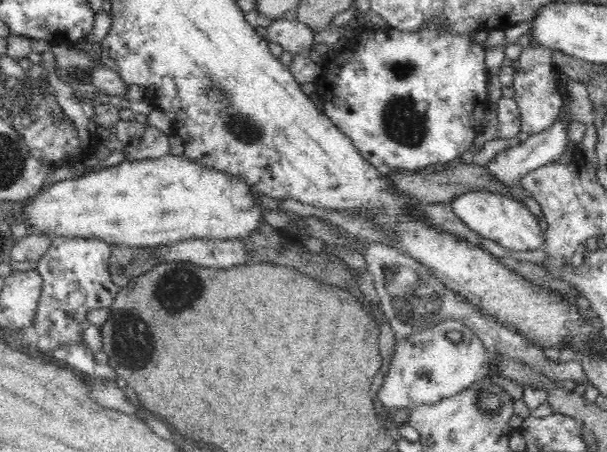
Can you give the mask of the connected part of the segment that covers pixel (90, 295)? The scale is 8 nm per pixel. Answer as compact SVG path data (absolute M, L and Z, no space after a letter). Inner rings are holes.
M54 238L46 254L37 262L43 279L41 298L33 326L38 334L38 351L52 353L67 345L80 345L82 332L88 328L88 312L109 308L119 287L111 280L108 262L114 246L99 238Z

